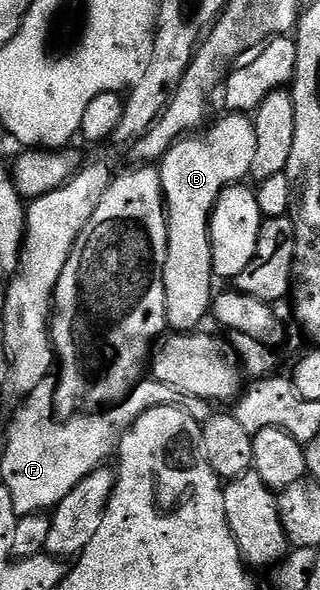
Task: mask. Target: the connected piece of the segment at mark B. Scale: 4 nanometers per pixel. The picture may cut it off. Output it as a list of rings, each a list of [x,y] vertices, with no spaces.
[[[248,115],[224,116],[228,117],[222,118],[217,125],[209,124],[177,140],[158,165],[168,215],[168,250],[164,264],[166,315],[168,329],[176,333],[195,330],[199,326],[196,324],[209,316],[214,296],[210,255],[212,208],[226,186],[241,184],[254,167],[258,139],[253,118]]]

